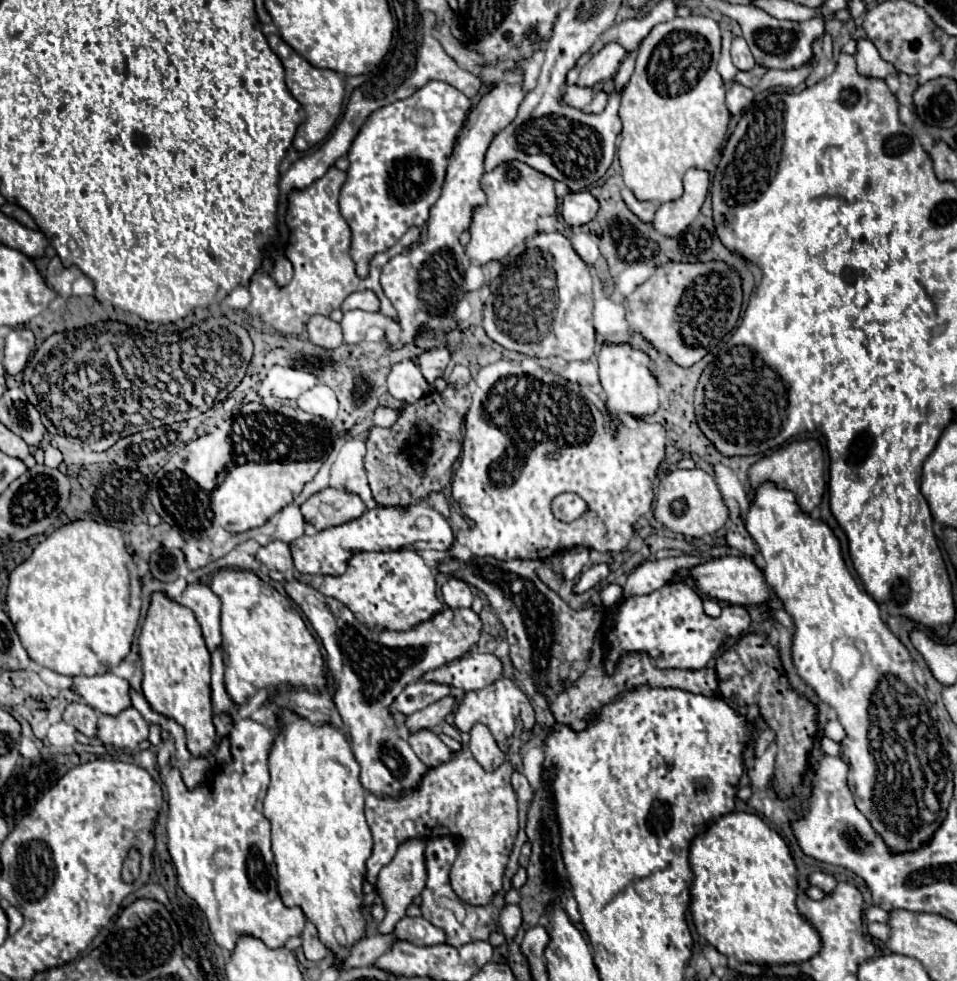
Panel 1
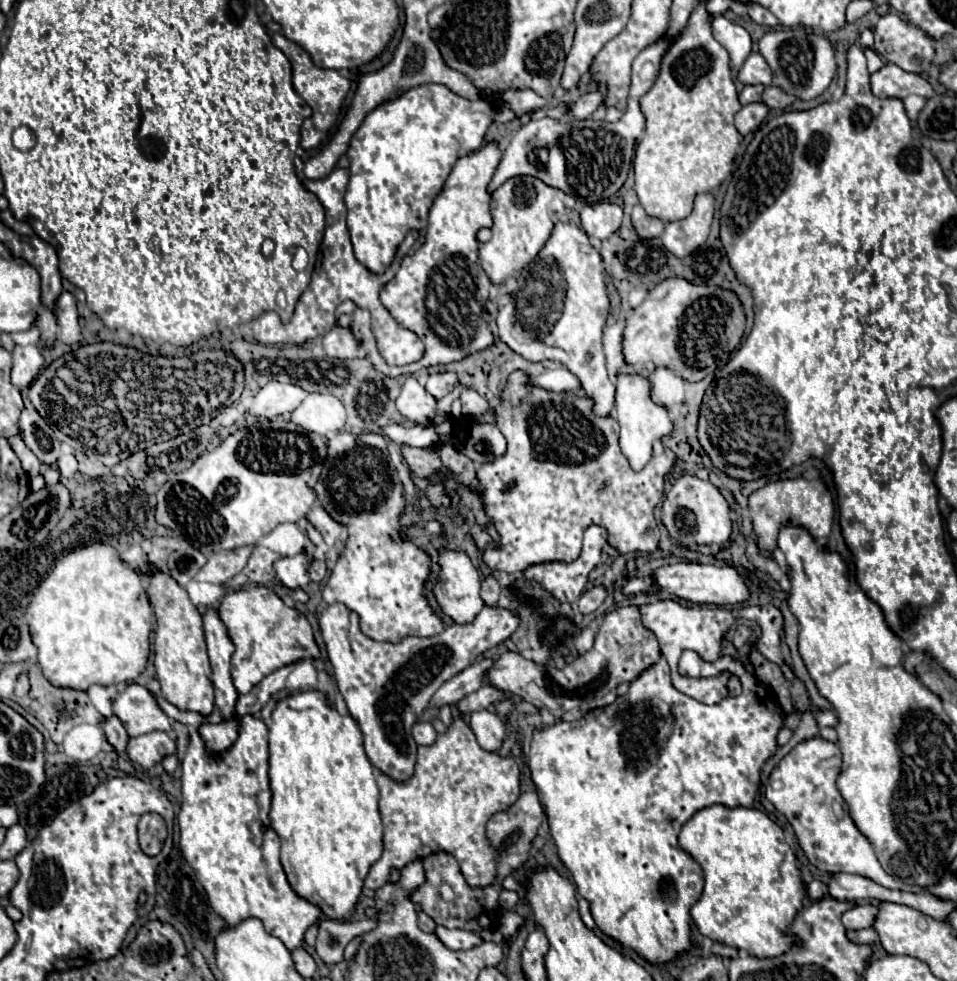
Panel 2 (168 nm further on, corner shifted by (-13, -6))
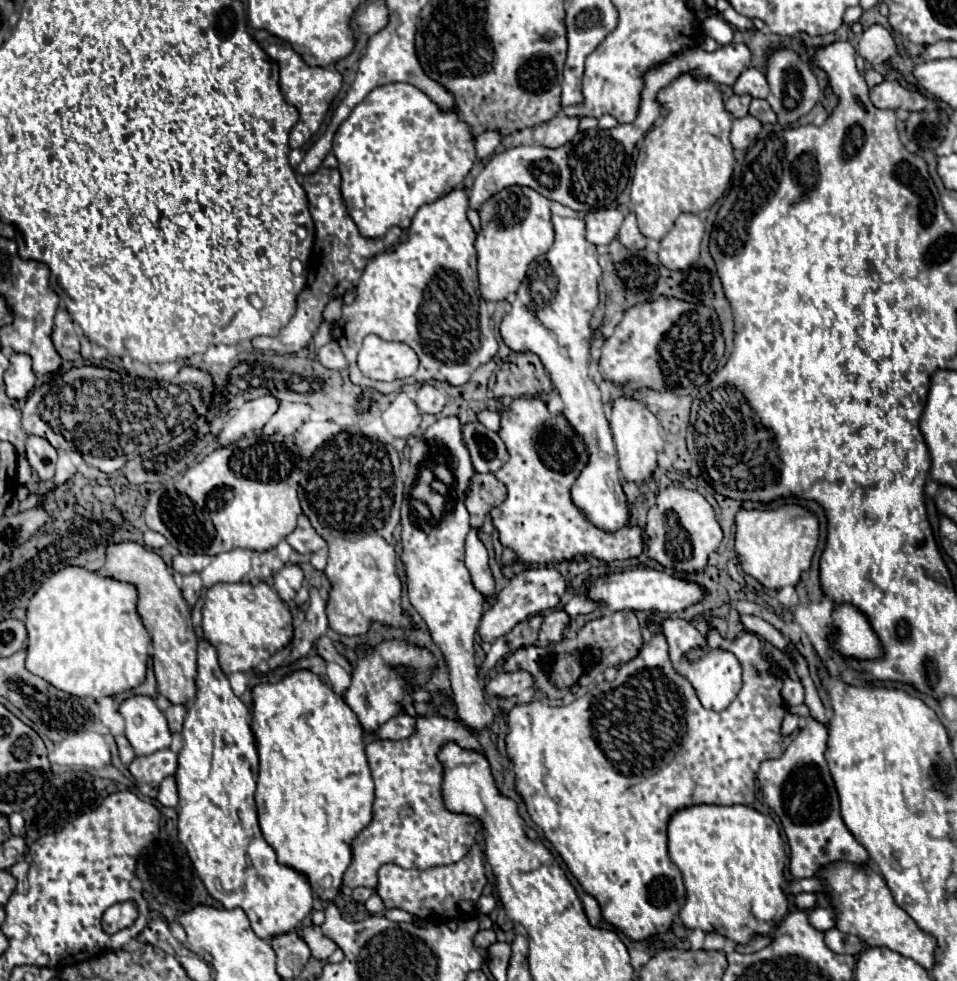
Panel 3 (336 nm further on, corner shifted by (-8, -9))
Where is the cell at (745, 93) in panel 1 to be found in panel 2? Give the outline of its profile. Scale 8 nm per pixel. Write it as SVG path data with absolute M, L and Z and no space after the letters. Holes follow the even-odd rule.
M752 103L752 105L744 105L738 113L736 113L736 127L742 135L752 133L758 129L758 125L764 121L768 113L768 107L764 103Z

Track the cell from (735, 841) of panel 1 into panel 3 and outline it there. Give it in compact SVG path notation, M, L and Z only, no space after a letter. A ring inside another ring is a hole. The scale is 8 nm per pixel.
M695 804L677 810L667 824L669 856L681 870L685 882L685 904L679 910L679 918L687 928L699 928L703 932L719 932L737 944L749 942L751 934L769 934L773 924L781 922L787 914L787 896L783 892L785 850L777 824L771 816L757 812L751 806L715 806Z

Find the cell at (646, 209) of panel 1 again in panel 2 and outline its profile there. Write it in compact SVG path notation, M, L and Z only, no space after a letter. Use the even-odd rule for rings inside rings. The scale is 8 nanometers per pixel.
M634 205L632 223L634 223L638 235L640 235L640 237L646 237L646 239L660 237L660 235L664 233L664 227L666 227L664 221L656 219L656 217L648 217L648 213L644 211L642 205Z

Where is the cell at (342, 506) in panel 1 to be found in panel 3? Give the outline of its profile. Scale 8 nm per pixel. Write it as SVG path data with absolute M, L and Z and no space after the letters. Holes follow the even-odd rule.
M299 516L297 528L287 536L287 544L299 554L313 554L327 546L325 540L313 530L313 526L305 516Z

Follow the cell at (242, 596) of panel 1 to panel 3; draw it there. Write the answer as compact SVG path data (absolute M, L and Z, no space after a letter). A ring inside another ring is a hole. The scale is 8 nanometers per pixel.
M217 582L209 586L203 592L203 596L203 634L209 640L209 644L215 646L221 670L225 674L251 672L259 666L259 662L267 660L271 654L275 654L291 642L291 612L285 606L285 602L279 600L277 592L265 582Z

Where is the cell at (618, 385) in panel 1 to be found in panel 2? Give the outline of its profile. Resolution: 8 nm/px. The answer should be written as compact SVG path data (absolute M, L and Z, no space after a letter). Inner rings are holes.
M618 375L618 383L616 383L616 419L620 423L620 449L626 455L626 459L630 461L634 471L640 471L652 457L652 443L660 437L664 437L666 433L672 431L672 421L668 417L668 411L662 405L656 405L650 397L650 381L644 375Z

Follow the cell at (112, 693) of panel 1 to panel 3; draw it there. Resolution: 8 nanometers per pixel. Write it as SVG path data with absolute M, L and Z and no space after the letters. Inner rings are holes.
M149 696L127 698L119 712L125 718L125 736L137 756L149 756L171 746L167 720Z

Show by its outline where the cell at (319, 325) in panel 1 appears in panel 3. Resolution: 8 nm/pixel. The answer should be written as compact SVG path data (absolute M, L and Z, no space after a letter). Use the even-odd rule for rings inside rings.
M329 342L325 344L321 350L319 350L319 362L325 366L325 368L331 368L331 370L341 370L347 366L347 360L345 356L341 354L341 348L337 346L337 342Z

